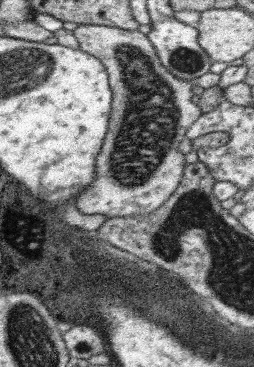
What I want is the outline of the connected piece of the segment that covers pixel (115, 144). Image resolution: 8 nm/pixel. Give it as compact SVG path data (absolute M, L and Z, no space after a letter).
M80 24L73 31L79 48L100 59L106 67L109 85L113 92L112 116L110 128L96 160L96 180L92 188L82 191L78 198L79 212L82 214L104 214L108 219L112 217L138 217L151 214L158 210L168 197L176 192L180 180L184 176L186 161L178 146L187 138L189 126L202 114L200 107L192 101L194 86L210 88L219 84L220 75L208 71L196 80L180 80L168 72L160 62L154 45L147 35L138 30L98 26L94 24Z

